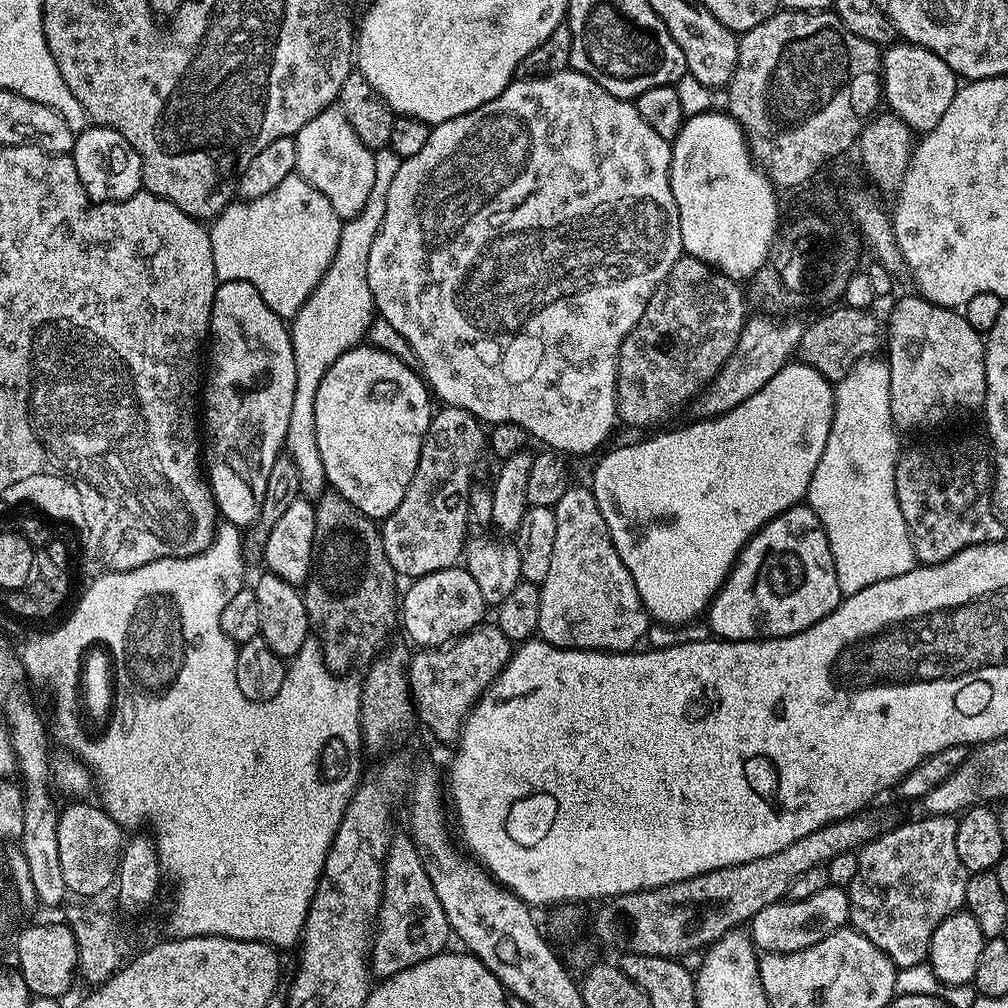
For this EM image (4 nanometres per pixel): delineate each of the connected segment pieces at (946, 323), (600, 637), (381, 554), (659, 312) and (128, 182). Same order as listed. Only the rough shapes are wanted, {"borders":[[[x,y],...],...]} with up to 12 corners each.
{"borders":[[[904,296],[886,318],[901,433],[983,409],[985,337]],[[591,487],[554,505],[539,639],[626,652],[650,617]],[[315,501],[311,631],[333,670],[367,666],[398,624],[377,521]],[[681,255],[624,335],[619,423],[691,405],[736,353],[737,281]],[[85,127],[70,155],[89,200],[141,191],[140,156],[113,128]]]}

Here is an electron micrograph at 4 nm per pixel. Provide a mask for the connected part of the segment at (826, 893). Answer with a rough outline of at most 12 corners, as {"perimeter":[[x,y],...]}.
{"perimeter":[[847,891],[762,906],[761,953],[797,952],[848,924]]}

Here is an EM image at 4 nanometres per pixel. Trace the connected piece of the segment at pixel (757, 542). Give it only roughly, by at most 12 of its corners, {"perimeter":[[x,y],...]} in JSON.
{"perimeter":[[812,508],[748,539],[708,605],[711,635],[773,640],[841,599]]}

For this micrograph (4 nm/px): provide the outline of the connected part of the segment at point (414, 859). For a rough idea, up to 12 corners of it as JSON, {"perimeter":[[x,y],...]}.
{"perimeter":[[393,835],[370,953],[387,978],[449,947],[411,835]]}

